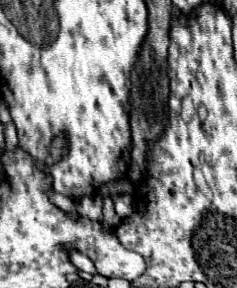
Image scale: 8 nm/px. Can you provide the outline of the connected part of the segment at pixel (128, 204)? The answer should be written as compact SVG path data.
M120 194L120 196L116 196L114 206L116 206L116 214L122 216L122 218L126 218L126 216L130 216L134 212L134 196Z

